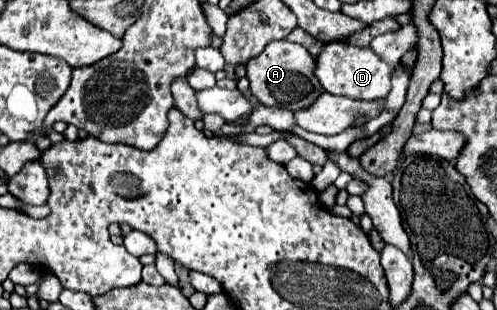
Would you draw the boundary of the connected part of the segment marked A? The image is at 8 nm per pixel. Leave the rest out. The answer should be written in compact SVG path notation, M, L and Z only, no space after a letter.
M269 41L261 55L253 57L247 63L247 77L251 81L253 97L267 107L281 107L289 111L309 107L321 93L321 85L317 85L317 77L313 77L313 57L305 47L289 41Z

